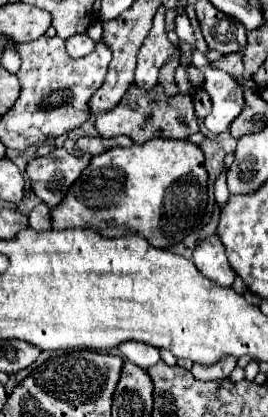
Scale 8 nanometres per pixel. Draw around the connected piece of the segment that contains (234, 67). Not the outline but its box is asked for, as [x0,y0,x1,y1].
[210,53,244,77]

